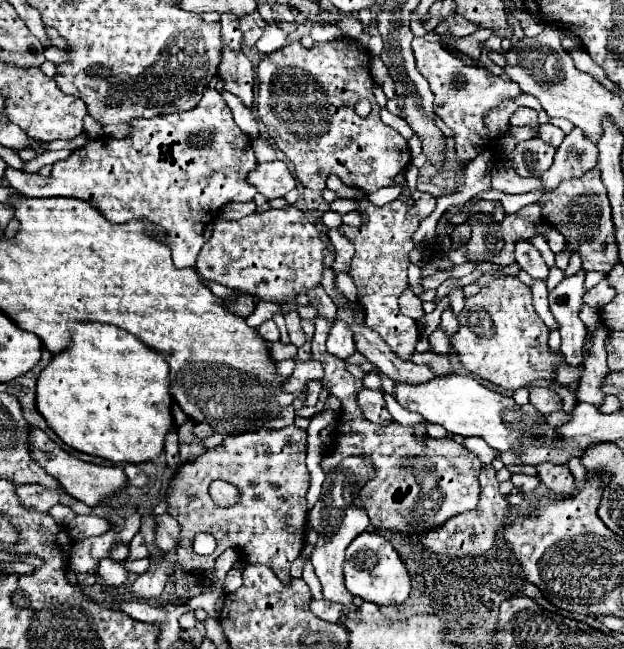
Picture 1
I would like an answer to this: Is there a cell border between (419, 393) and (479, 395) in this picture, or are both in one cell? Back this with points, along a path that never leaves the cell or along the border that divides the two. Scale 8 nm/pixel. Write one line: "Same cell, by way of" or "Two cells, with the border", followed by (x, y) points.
Same cell, by way of (449, 396)

